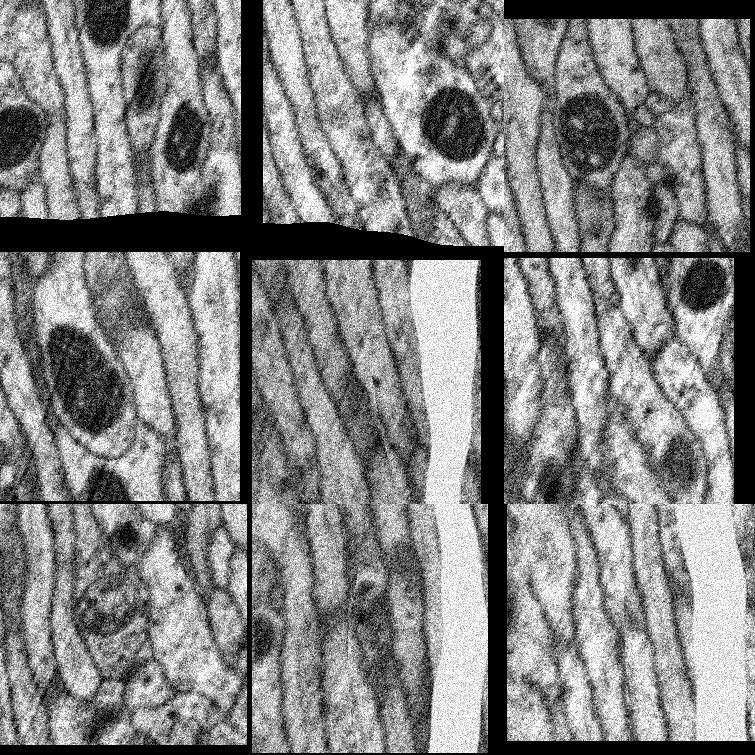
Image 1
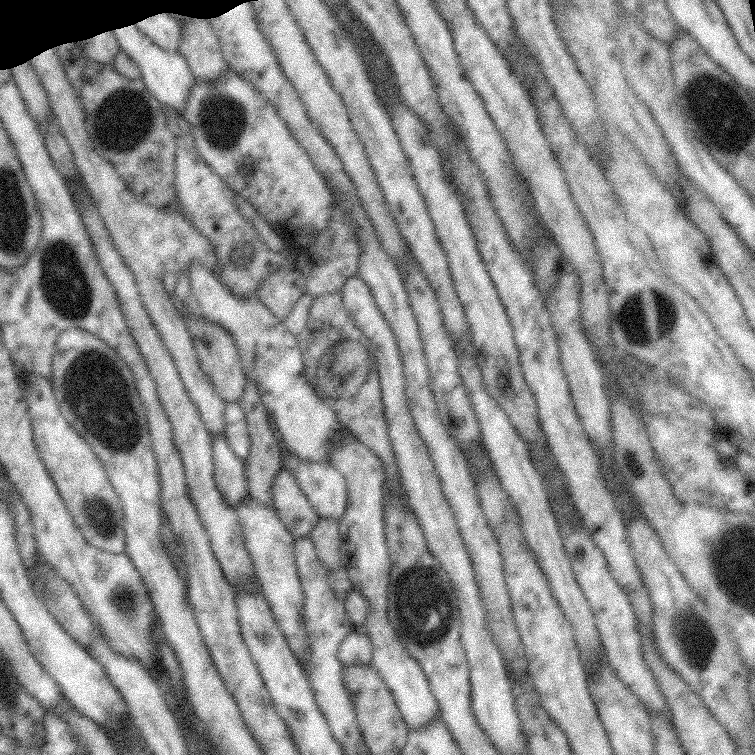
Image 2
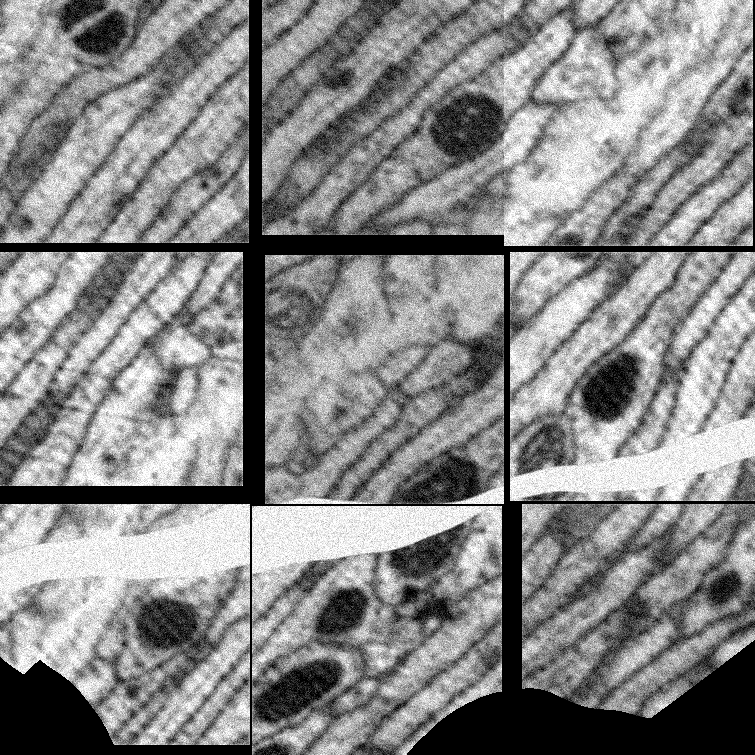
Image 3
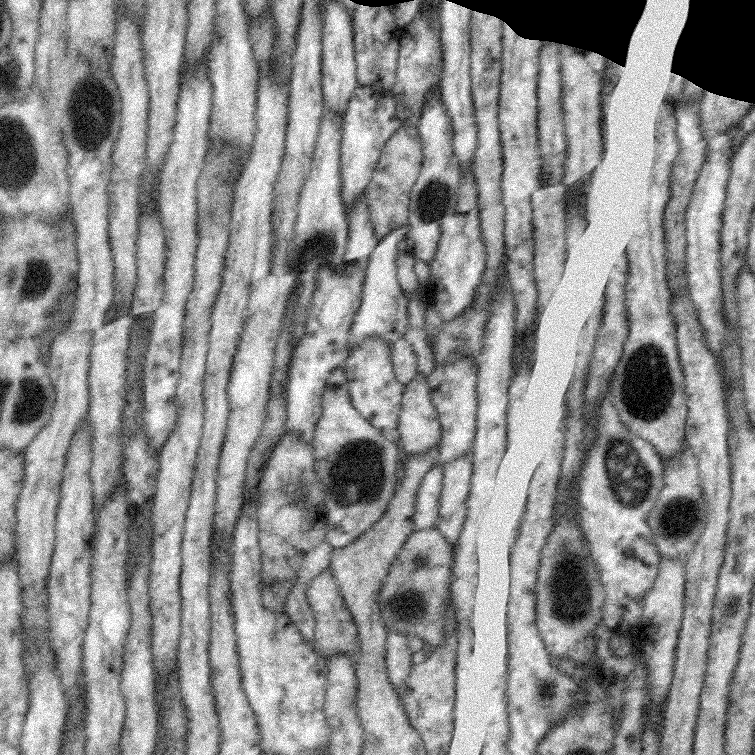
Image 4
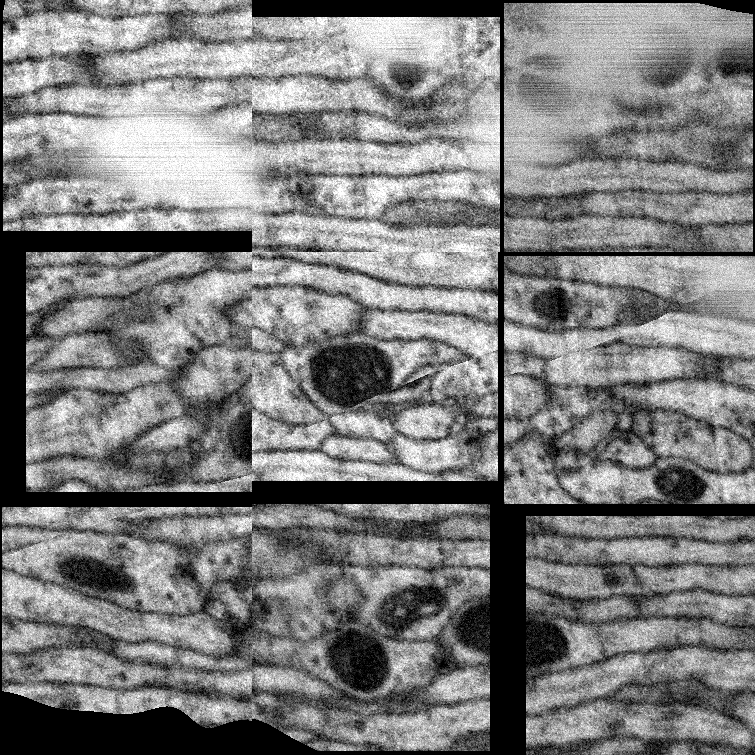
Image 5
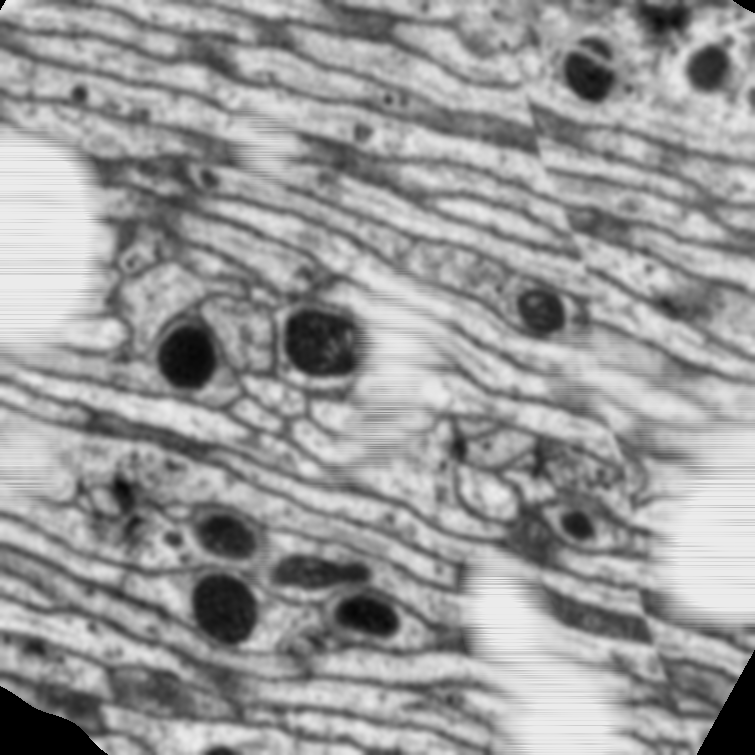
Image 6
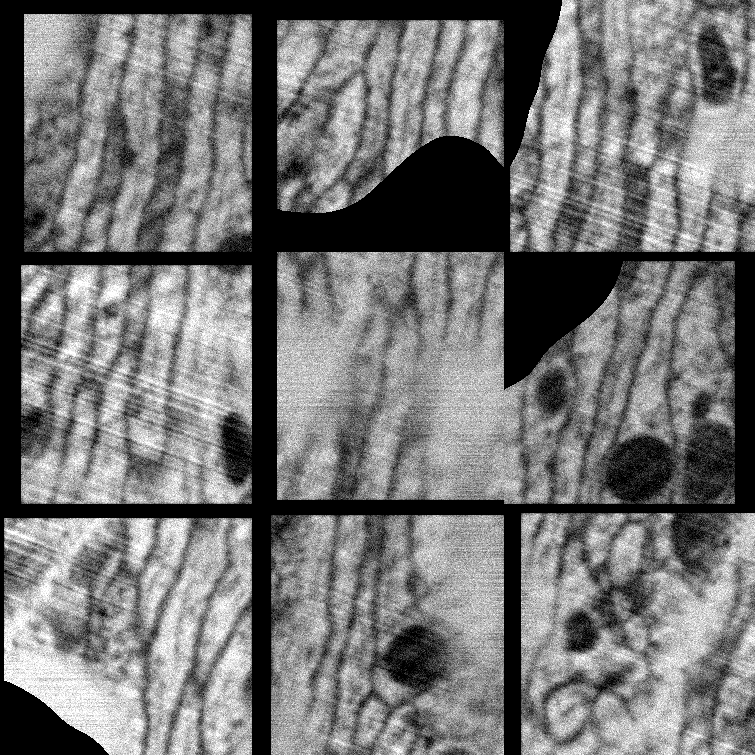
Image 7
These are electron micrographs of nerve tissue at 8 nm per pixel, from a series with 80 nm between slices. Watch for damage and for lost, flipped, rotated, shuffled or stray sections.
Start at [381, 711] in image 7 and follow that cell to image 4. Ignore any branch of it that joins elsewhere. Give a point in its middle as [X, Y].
[459, 474]

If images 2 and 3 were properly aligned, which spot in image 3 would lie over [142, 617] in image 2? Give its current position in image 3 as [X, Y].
[611, 369]

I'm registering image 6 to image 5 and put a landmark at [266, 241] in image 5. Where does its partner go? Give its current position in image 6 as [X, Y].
[294, 155]

